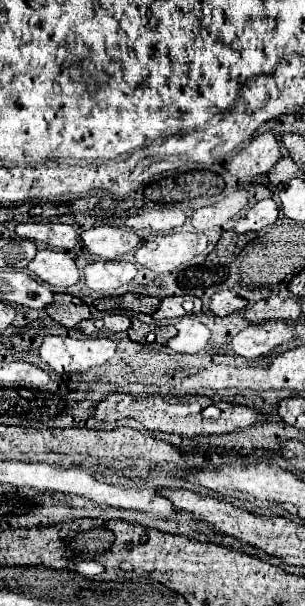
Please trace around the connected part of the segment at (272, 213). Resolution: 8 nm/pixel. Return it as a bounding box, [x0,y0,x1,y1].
[234,198,278,234]

